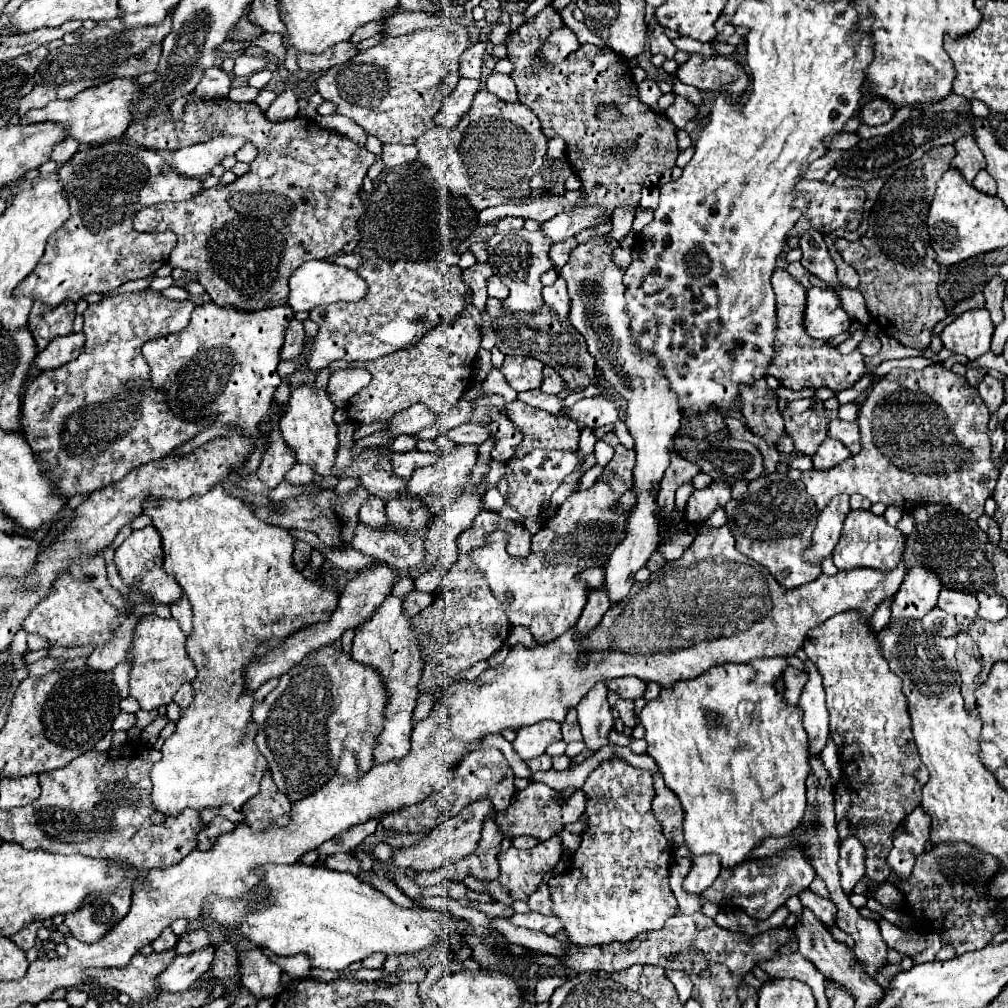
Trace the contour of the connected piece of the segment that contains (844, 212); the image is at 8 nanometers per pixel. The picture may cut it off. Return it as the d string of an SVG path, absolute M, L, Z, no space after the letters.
M803 180L799 182L799 190L807 190L811 194L809 212L805 212L799 218L799 222L789 232L789 236L803 236L809 228L817 228L821 232L831 232L835 228L857 230L861 216L863 216L863 202L867 198L867 192L863 188L837 188L823 180Z

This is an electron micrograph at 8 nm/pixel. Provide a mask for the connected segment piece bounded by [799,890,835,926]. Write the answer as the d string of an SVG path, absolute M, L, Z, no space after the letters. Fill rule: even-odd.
M809 890L801 892L799 898L801 898L801 904L807 906L823 924L835 926L835 904L831 904L831 900L819 898L817 894L813 894Z

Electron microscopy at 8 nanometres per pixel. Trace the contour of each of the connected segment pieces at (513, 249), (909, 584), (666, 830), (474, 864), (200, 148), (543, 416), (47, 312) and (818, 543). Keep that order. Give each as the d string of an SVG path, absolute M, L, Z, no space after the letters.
M525 228L511 230L494 234L487 240L489 264L491 264L493 272L503 280L503 284L507 284L507 288L511 292L509 298L503 300L503 308L507 312L525 312L525 314L535 316L539 312L539 308L543 306L543 298L541 298L543 286L539 282L539 276L553 266L549 260L549 248L551 248L551 242L540 229L534 232Z
M913 566L895 594L895 602L891 606L891 622L895 620L921 620L927 612L937 606L941 582L939 578L925 570L923 566Z
M661 772L653 774L655 780L655 798L653 798L653 814L663 826L663 836L669 840L669 844L683 844L683 830L681 830L681 804L677 796L663 784Z
M485 820L483 824L483 836L479 840L479 846L473 854L467 858L445 866L445 876L455 878L457 874L467 874L479 880L491 880L499 874L499 864L497 864L497 854L499 854L499 844L503 836L497 830L497 824L493 820Z
M219 136L203 144L193 144L173 152L171 168L175 168L179 176L203 178L215 164L219 164L227 156L233 156L243 144L245 138L233 138L233 136Z
M519 400L509 402L505 412L523 432L523 442L513 458L525 456L533 448L579 448L579 426L573 420L531 408Z
M35 302L29 312L29 330L35 338L37 350L45 350L47 344L57 338L59 334L67 336L73 332L73 318L75 318L75 304L63 302L57 308L47 308L41 302Z
M845 494L835 496L831 504L827 504L827 508L819 514L811 546L805 548L803 560L807 560L809 564L821 564L825 558L831 556L835 544L839 542L843 520L847 514L849 514L849 496Z

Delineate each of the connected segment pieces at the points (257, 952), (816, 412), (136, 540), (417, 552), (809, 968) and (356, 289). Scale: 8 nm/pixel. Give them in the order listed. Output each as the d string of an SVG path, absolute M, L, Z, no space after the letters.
M261 948L239 952L239 982L257 998L275 998L281 992L281 966L275 964Z
M805 398L789 402L783 412L783 420L785 430L795 440L795 450L801 454L811 456L827 436L829 418L823 408L823 402L819 400Z
M145 526L141 530L133 530L129 538L117 548L115 552L115 564L119 568L119 574L123 576L125 584L135 584L147 592L155 602L159 604L173 604L175 600L181 598L181 588L175 580L175 576L165 574L163 570L163 546L161 546L161 536L153 526Z
M361 522L357 524L351 546L397 570L415 568L424 558L424 540L421 538L377 532Z
M799 952L763 960L763 964L759 964L759 968L763 968L769 976L793 976L793 978L809 984L813 994L825 994L823 974L809 960L805 960Z
M329 260L323 262L303 262L289 278L289 306L293 312L299 310L313 310L321 304L333 304L333 302L355 302L365 296L367 284L361 276L357 276L349 268L341 268Z

